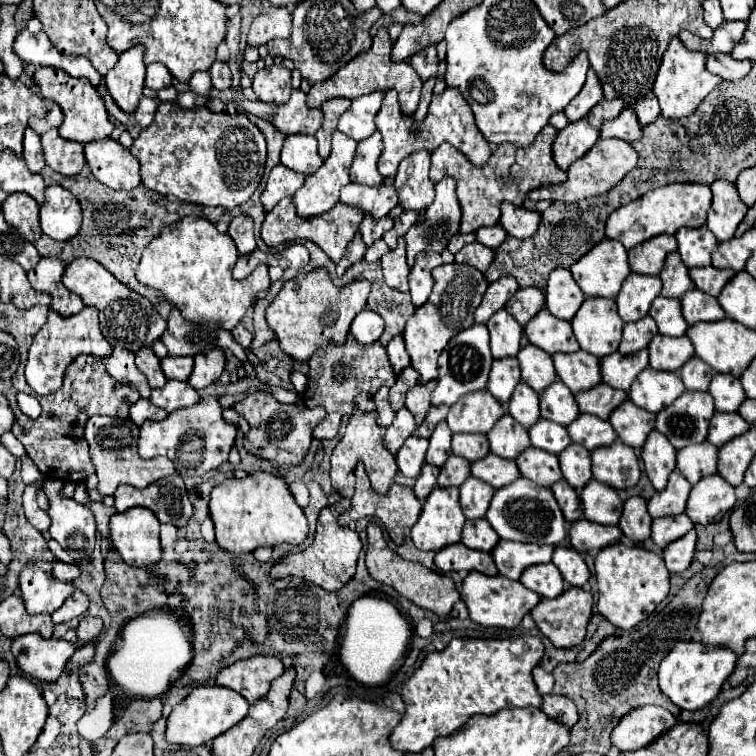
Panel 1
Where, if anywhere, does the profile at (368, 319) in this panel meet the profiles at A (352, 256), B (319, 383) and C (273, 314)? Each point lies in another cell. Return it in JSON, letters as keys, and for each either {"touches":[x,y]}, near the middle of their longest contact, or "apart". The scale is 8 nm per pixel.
{"A":"apart","B":{"touches":[359,341]},"C":{"touches":[354,318]}}

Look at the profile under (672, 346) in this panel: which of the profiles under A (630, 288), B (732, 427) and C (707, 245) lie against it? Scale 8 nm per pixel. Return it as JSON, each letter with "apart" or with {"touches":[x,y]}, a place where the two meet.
{"A":"apart","B":"apart","C":"apart"}

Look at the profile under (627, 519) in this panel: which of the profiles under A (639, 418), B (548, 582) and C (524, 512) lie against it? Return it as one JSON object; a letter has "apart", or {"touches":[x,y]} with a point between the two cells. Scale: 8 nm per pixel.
{"A":"apart","B":"apart","C":"apart"}

